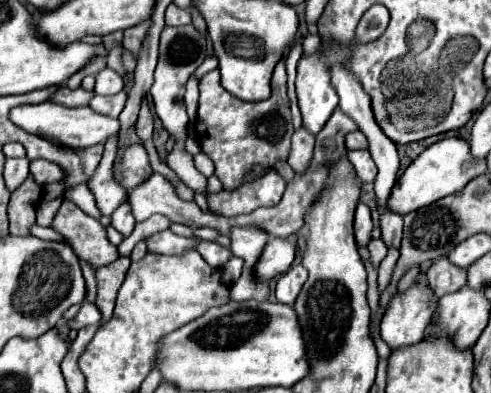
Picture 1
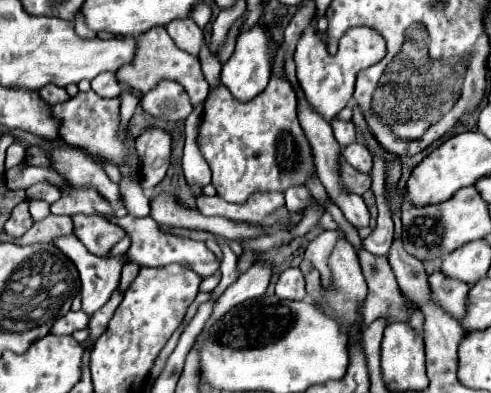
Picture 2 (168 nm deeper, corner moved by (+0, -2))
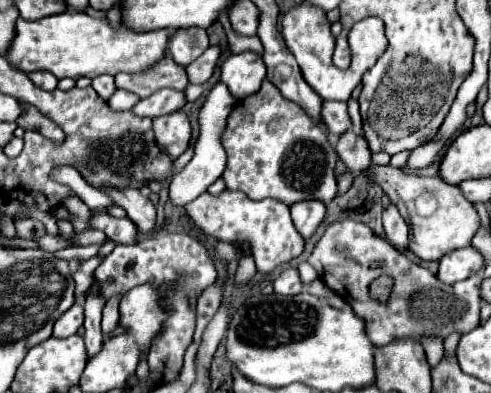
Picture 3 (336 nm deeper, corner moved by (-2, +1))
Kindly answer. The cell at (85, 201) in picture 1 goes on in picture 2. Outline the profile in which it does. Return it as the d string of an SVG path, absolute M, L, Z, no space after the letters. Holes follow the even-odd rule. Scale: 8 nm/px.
M126 215L126 217L106 217L112 223L118 223L126 229L128 237L132 237L132 245L130 249L124 253L126 263L136 263L140 267L162 267L162 265L170 265L170 263L178 263L184 267L194 267L194 271L200 277L210 277L218 271L220 261L216 259L216 255L202 243L202 241L194 241L188 237L174 237L174 235L166 235L156 227L156 221L152 217L134 217L134 215Z

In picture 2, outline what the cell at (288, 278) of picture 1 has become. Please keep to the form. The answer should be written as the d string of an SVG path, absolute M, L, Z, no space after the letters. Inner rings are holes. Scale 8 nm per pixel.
M286 269L278 283L276 283L276 295L280 299L292 299L292 301L300 301L306 297L306 289L304 289L304 275L300 269Z

